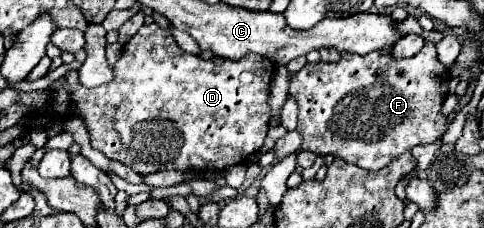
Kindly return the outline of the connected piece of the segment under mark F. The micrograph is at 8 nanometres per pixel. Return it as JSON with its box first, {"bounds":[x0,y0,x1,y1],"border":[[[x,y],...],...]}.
{"bounds":[289,43,449,171],"border":[[[425,43],[423,49],[415,57],[409,57],[409,59],[391,59],[391,51],[373,51],[373,53],[365,55],[365,57],[359,57],[359,55],[341,55],[341,59],[337,63],[325,63],[325,61],[307,63],[301,71],[297,71],[297,73],[291,75],[291,85],[289,85],[289,93],[297,99],[297,107],[299,107],[299,125],[297,125],[297,131],[303,137],[303,143],[301,143],[299,151],[311,151],[315,155],[333,155],[333,157],[339,157],[339,159],[343,159],[347,163],[353,163],[353,165],[361,167],[361,169],[379,171],[379,169],[387,167],[387,163],[391,163],[403,151],[409,151],[415,145],[433,143],[435,139],[439,139],[447,131],[447,117],[441,115],[441,105],[443,105],[445,97],[447,97],[447,85],[449,85],[449,69],[443,63],[439,63],[433,43]]]}

